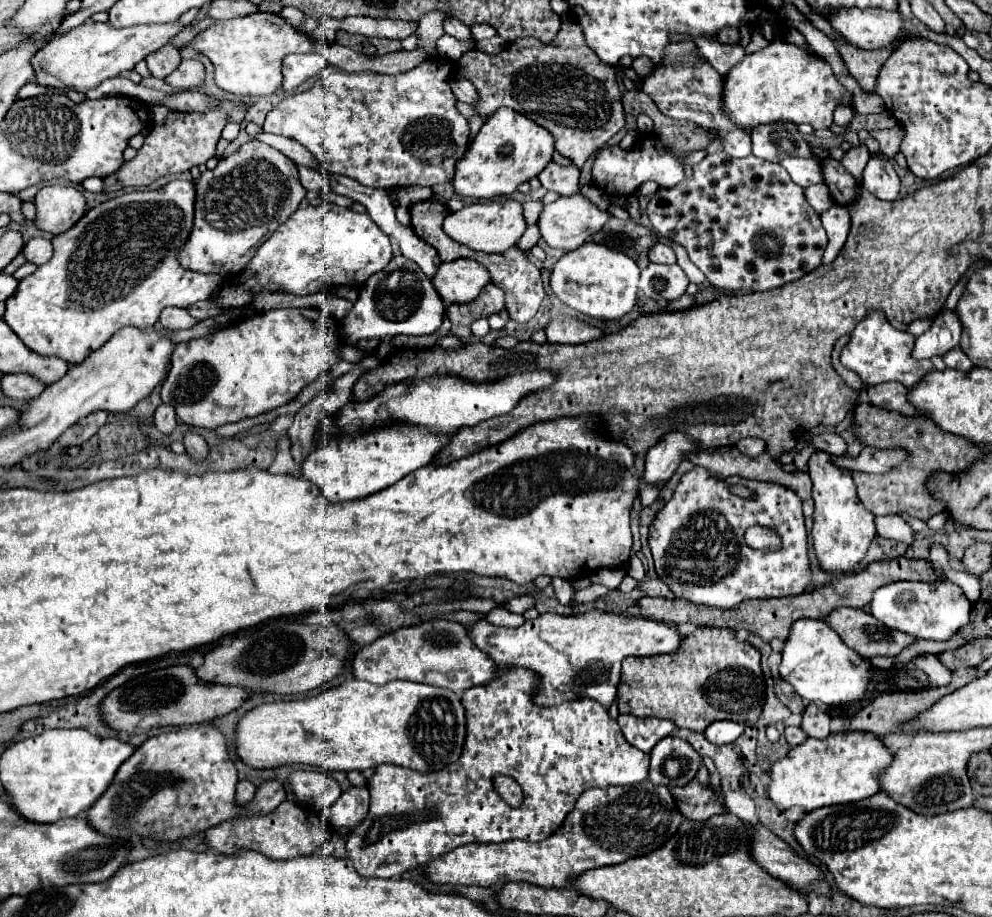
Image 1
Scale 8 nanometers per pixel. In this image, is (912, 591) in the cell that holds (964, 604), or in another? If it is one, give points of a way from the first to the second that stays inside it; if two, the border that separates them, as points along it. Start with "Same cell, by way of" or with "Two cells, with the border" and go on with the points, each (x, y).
Same cell, by way of (935, 611), (932, 601)

